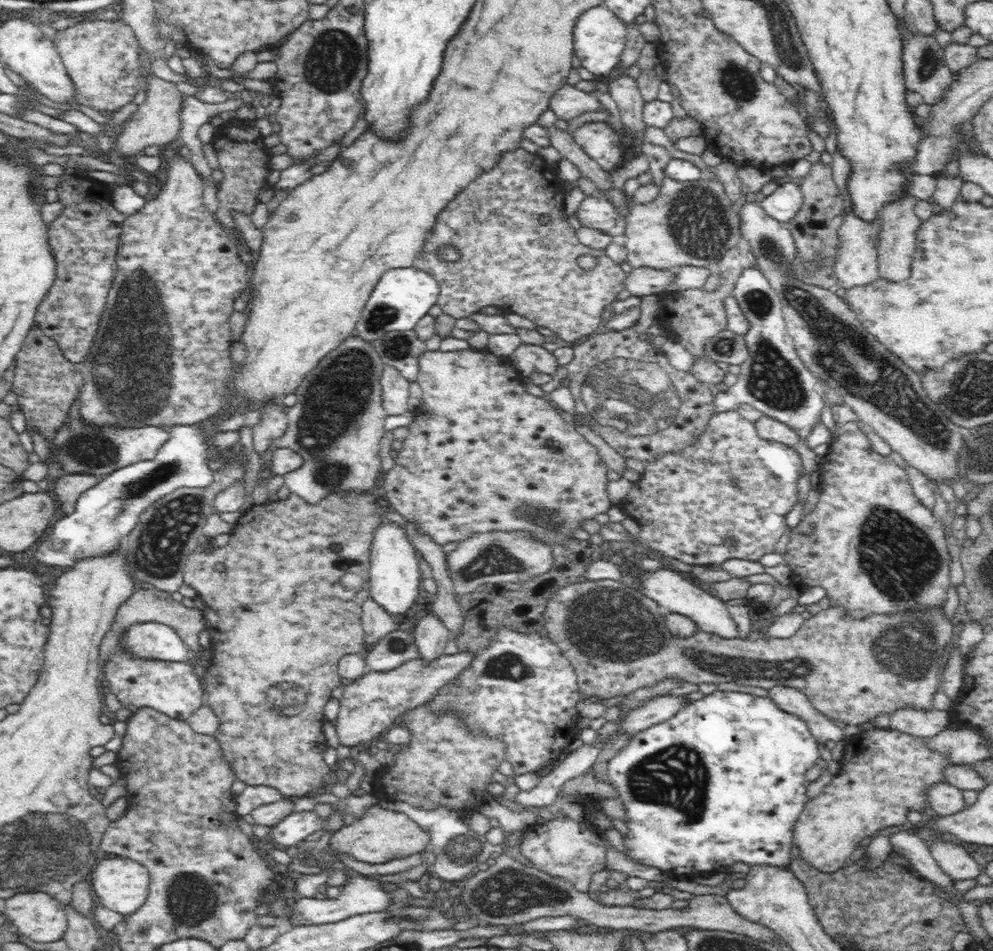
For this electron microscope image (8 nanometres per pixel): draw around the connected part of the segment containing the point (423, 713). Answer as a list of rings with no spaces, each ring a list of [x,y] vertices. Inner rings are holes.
[[[425,704],[408,710],[398,723],[412,731],[412,742],[394,753],[396,759],[388,768],[390,777],[384,784],[374,785],[372,794],[378,800],[403,801],[416,808],[442,806],[462,812],[476,809],[487,797],[485,788],[492,782],[492,774],[505,760],[503,744],[471,736],[453,712],[435,716]],[[385,791],[388,794],[382,793]]]

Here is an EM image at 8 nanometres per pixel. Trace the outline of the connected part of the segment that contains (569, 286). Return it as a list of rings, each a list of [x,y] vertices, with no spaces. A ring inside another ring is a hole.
[[[521,147],[503,153],[494,167],[488,171],[484,171],[478,176],[478,178],[476,178],[476,180],[470,183],[467,187],[464,187],[449,202],[448,206],[444,207],[444,210],[441,210],[438,213],[434,228],[427,236],[422,252],[413,264],[414,268],[427,272],[439,284],[437,304],[442,311],[450,314],[453,318],[461,319],[467,318],[474,313],[481,312],[481,309],[485,306],[492,305],[504,310],[506,313],[513,313],[527,318],[537,327],[544,326],[548,331],[554,332],[556,336],[562,338],[564,342],[568,342],[568,344],[571,345],[582,340],[584,336],[592,336],[592,334],[598,330],[600,323],[604,322],[602,318],[604,308],[608,305],[612,305],[612,302],[617,300],[616,296],[619,292],[625,289],[623,280],[627,274],[620,267],[621,263],[616,262],[616,259],[610,258],[606,254],[605,249],[595,249],[584,245],[584,243],[580,242],[580,239],[577,237],[577,230],[567,226],[567,223],[564,222],[564,220],[566,221],[566,218],[564,218],[562,210],[564,210],[565,194],[568,191],[566,188],[567,186],[558,178],[556,173],[552,173],[551,166],[546,163],[538,153],[527,152]],[[544,216],[548,216],[548,222],[546,222],[546,224],[542,224],[542,218],[544,218]],[[447,242],[456,245],[456,247],[460,247],[460,251],[462,251],[462,260],[460,260],[460,262],[456,262],[456,264],[444,264],[438,260],[436,249]],[[584,253],[598,257],[598,266],[596,266],[594,270],[582,270],[578,264],[576,264],[576,259]]]

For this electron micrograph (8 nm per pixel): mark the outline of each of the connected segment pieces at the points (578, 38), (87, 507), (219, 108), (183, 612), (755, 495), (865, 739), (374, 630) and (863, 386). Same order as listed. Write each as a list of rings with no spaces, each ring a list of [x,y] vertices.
[[[606,5],[586,10],[576,22],[575,38],[573,39],[575,54],[581,66],[590,71],[598,79],[607,77],[614,68],[619,67],[621,54],[627,42],[627,26]]]
[[[175,423],[170,430],[170,440],[160,446],[154,460],[140,461],[130,466],[115,470],[110,475],[99,478],[98,484],[83,492],[76,501],[75,510],[69,516],[54,522],[52,530],[35,545],[34,560],[48,566],[74,566],[85,559],[103,558],[114,555],[122,549],[122,542],[132,530],[136,530],[140,516],[159,498],[170,494],[175,488],[206,488],[213,483],[214,471],[207,467],[207,452],[212,449],[208,431],[203,430],[205,424],[181,425]]]
[[[183,96],[182,104],[180,104],[180,130],[178,140],[186,146],[186,151],[189,153],[189,161],[198,171],[198,174],[212,182],[218,188],[219,182],[214,180],[212,176],[212,168],[206,160],[206,152],[204,152],[204,142],[198,137],[200,126],[208,124],[212,116],[219,116],[222,112],[235,112],[242,106],[244,101],[240,98],[227,100],[221,104],[209,104],[201,102],[201,97]]]
[[[137,588],[132,597],[126,600],[125,606],[118,607],[116,611],[112,626],[105,634],[100,646],[100,670],[104,671],[108,663],[108,654],[116,652],[120,648],[120,636],[131,625],[139,622],[156,621],[169,626],[176,632],[176,634],[187,644],[191,649],[192,655],[202,661],[204,664],[209,665],[211,662],[210,650],[202,648],[199,643],[200,631],[206,628],[206,619],[202,610],[197,608],[187,608],[181,602],[174,601],[170,593],[164,593],[153,589]]]
[[[737,410],[718,412],[712,415],[712,420],[708,422],[708,426],[696,438],[692,438],[692,442],[688,442],[679,453],[660,452],[658,455],[648,458],[644,464],[646,470],[641,473],[638,480],[634,480],[630,484],[628,495],[619,503],[621,509],[640,526],[639,541],[644,546],[648,546],[651,552],[674,558],[682,564],[698,565],[700,567],[722,564],[724,561],[734,558],[760,562],[760,558],[765,554],[774,553],[779,539],[784,538],[784,532],[788,530],[788,518],[792,518],[792,510],[796,510],[798,478],[804,474],[804,461],[802,461],[802,457],[795,447],[760,438],[755,429],[755,423],[744,418]]]
[[[890,728],[861,731],[846,740],[839,773],[834,775],[817,797],[806,803],[802,814],[796,820],[793,836],[793,846],[799,853],[799,858],[805,864],[824,873],[834,873],[842,869],[846,859],[850,854],[854,854],[854,849],[860,842],[880,828],[908,824],[908,812],[925,810],[926,786],[930,783],[945,782],[942,770],[949,764],[943,754],[928,750],[920,736],[912,736]]]
[[[364,594],[361,612],[361,624],[364,625],[366,633],[366,648],[372,648],[375,642],[385,634],[394,633],[394,615],[384,609],[380,603],[376,602],[374,597]]]
[[[745,201],[737,207],[739,213],[739,232],[749,244],[755,264],[762,270],[772,288],[779,295],[785,325],[793,338],[798,356],[808,370],[818,378],[838,401],[854,410],[864,427],[878,434],[890,444],[891,450],[901,454],[907,464],[920,470],[929,480],[945,482],[956,480],[957,458],[962,446],[964,428],[954,424],[938,405],[926,395],[922,382],[912,374],[904,362],[899,361],[875,336],[872,336],[860,323],[842,298],[837,297],[834,289],[828,290],[804,282],[798,273],[798,245],[790,229],[782,228],[782,222],[772,218],[758,201]]]

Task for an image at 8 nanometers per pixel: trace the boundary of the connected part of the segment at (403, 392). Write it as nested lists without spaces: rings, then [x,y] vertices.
[[[384,364],[380,375],[381,403],[387,416],[408,412],[410,381],[396,367]]]

